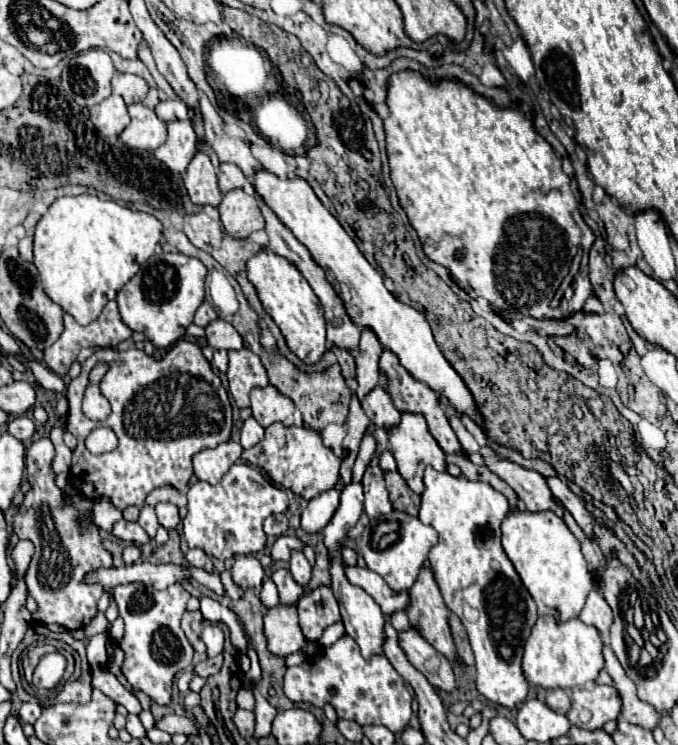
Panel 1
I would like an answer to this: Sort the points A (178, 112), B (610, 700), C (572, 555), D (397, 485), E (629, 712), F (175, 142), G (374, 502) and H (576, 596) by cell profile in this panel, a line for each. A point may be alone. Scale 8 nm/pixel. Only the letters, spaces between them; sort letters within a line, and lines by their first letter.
A
B
C H
D
E
F
G

